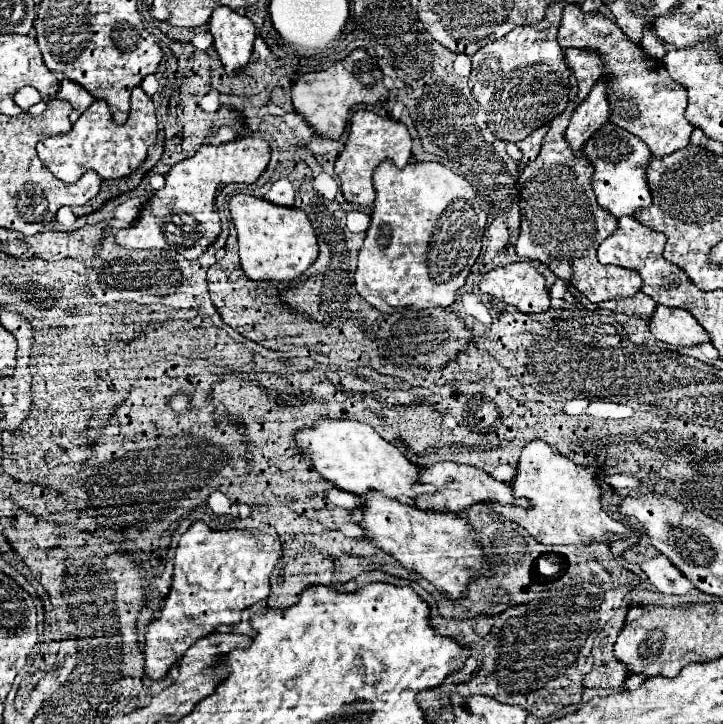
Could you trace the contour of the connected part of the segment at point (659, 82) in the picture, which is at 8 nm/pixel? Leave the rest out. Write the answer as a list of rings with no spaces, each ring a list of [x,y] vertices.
[[[568,4],[562,14],[558,42],[562,48],[584,48],[602,58],[602,78],[610,82],[606,88],[610,122],[638,136],[652,150],[652,156],[666,156],[690,144],[694,126],[684,118],[686,88],[668,76],[664,62],[650,58],[638,44],[630,42],[618,24],[600,12],[584,14],[578,6]]]

